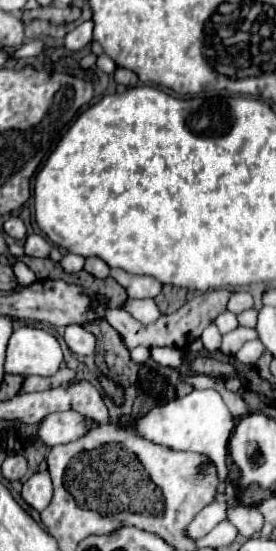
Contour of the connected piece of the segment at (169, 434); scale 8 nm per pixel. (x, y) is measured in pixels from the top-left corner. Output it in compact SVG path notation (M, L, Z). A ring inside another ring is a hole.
M194 390L182 398L172 400L170 404L160 404L150 408L146 414L132 418L132 416L124 416L122 420L114 420L118 426L132 430L136 434L140 434L142 438L154 442L154 444L162 444L170 450L176 452L198 452L198 454L206 454L208 458L214 460L217 468L219 485L216 491L214 501L220 502L226 499L225 479L228 475L226 460L228 456L228 440L234 432L234 418L230 414L230 410L226 406L220 406L220 394L214 390Z

